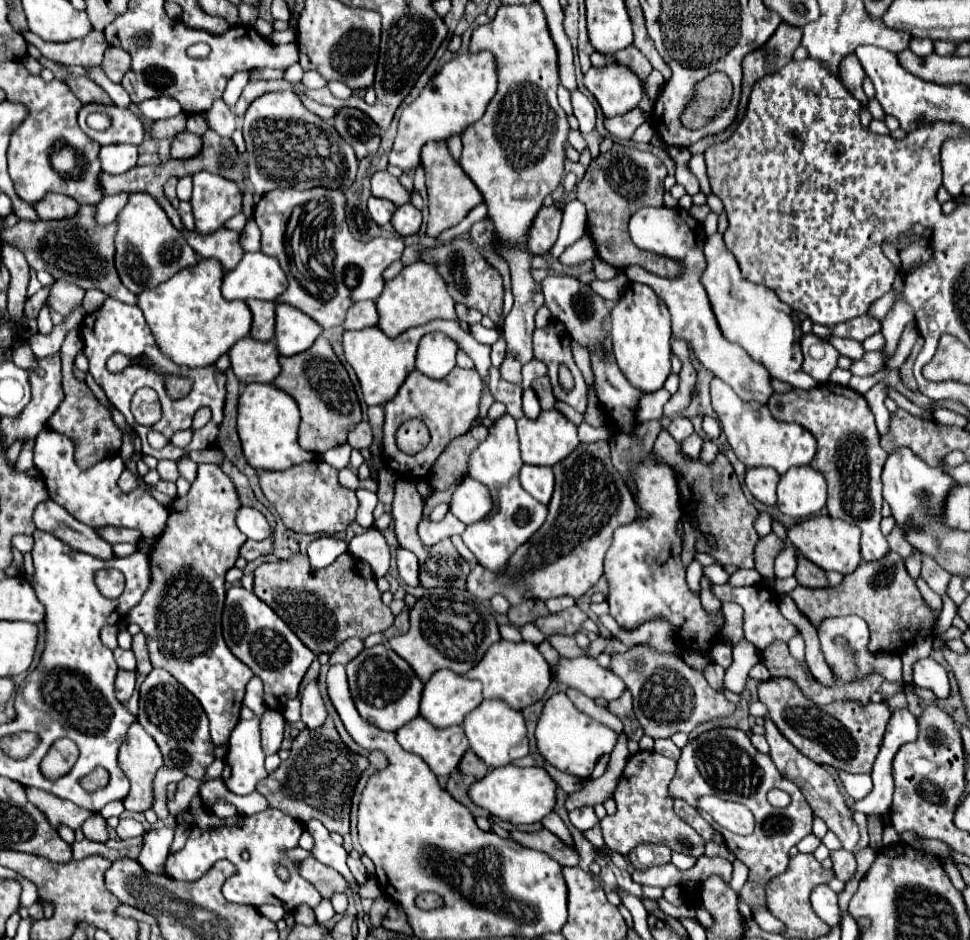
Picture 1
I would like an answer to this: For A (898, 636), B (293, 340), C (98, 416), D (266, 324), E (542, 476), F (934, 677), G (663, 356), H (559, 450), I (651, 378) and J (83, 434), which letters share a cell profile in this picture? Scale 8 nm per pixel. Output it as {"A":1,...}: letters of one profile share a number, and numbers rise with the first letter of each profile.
{"A":1,"B":2,"C":3,"D":4,"E":5,"F":6,"G":7,"H":8,"I":7,"J":3}

